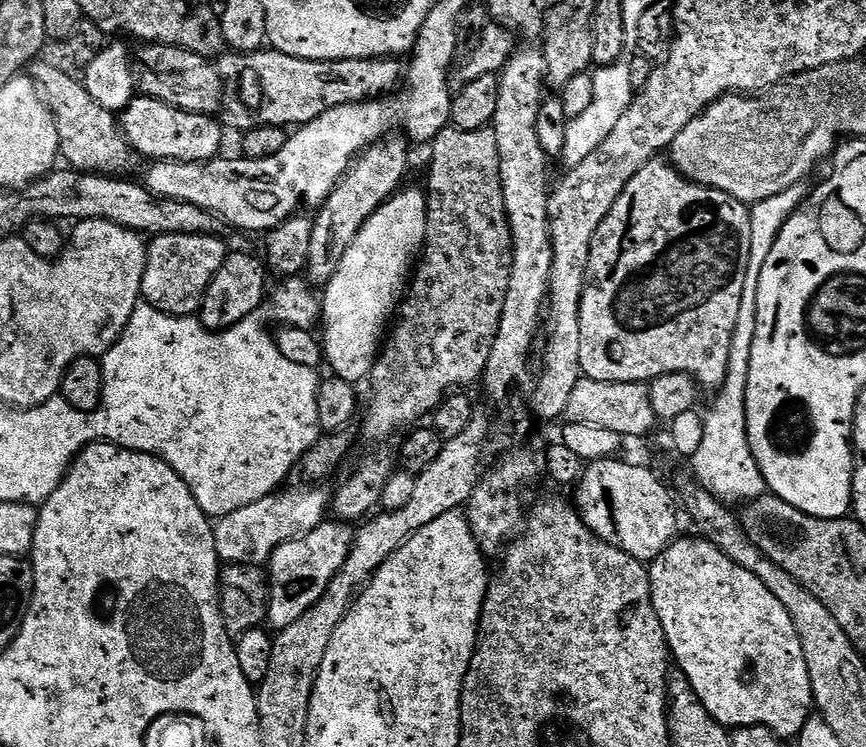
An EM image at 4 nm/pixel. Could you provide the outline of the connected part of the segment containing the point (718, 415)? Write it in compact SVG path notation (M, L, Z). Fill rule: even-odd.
M746 276L742 288L741 309L738 310L738 324L730 346L730 362L724 384L717 391L714 404L704 414L702 443L690 457L693 477L708 492L714 493L725 502L738 500L740 504L767 493L767 484L762 478L757 463L754 462L745 430L745 390L749 377L750 350L753 348L754 330L757 328L757 294L760 291L758 280Z

